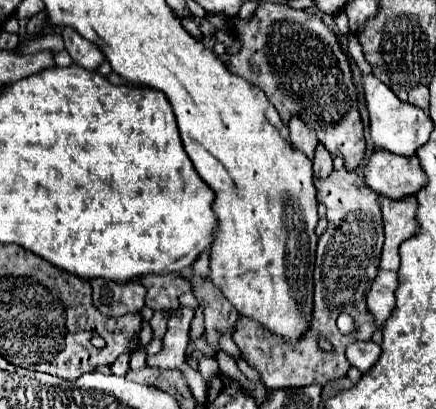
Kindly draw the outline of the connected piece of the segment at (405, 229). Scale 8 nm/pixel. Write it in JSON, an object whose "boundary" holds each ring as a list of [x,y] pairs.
{"boundary":[[[380,197],[378,199],[382,207],[382,219],[384,219],[384,249],[380,255],[380,269],[388,271],[398,271],[400,267],[400,257],[398,257],[398,247],[404,239],[410,239],[416,231],[416,197],[406,197],[406,199],[390,199],[390,197]]]}

